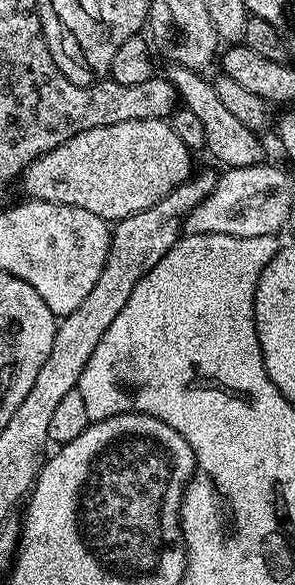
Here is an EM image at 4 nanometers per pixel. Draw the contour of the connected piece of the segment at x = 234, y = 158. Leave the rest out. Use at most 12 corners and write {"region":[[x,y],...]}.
{"region":[[198,70],[165,77],[201,120],[206,153],[223,168],[264,161],[263,142],[221,105]]}

